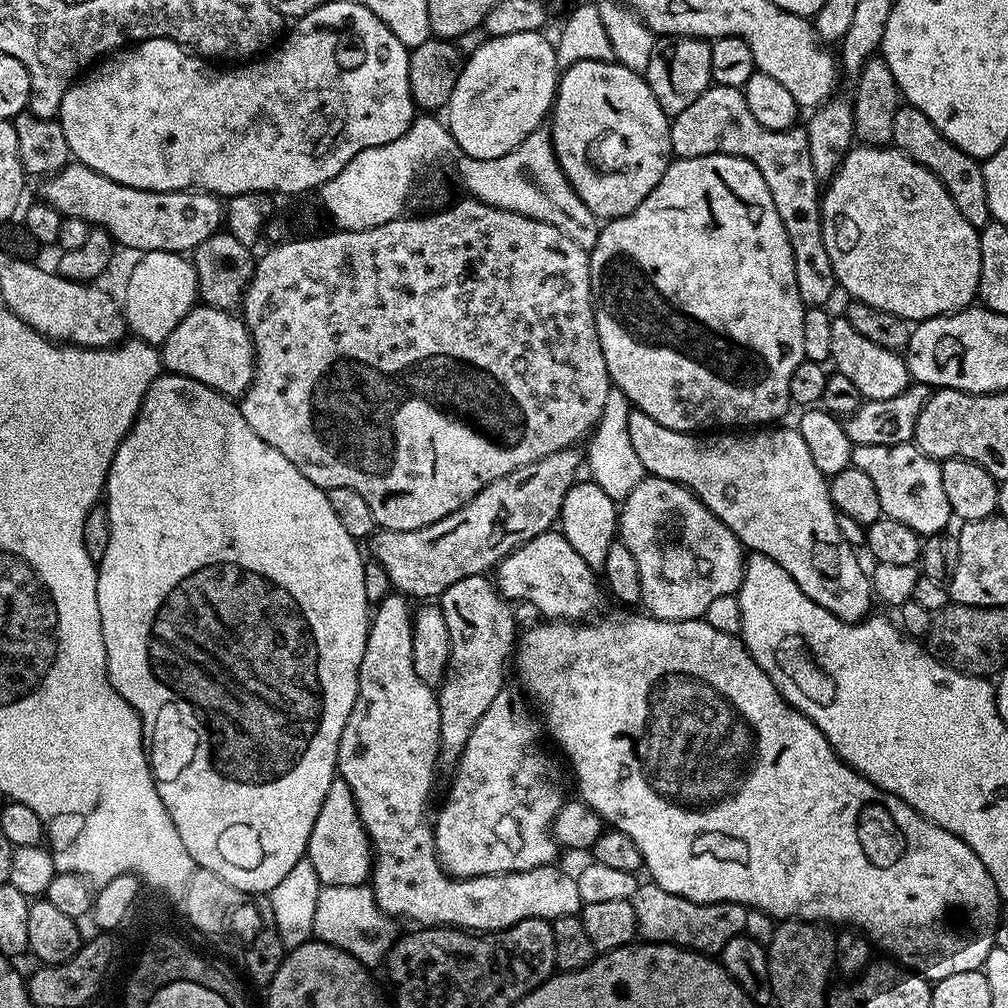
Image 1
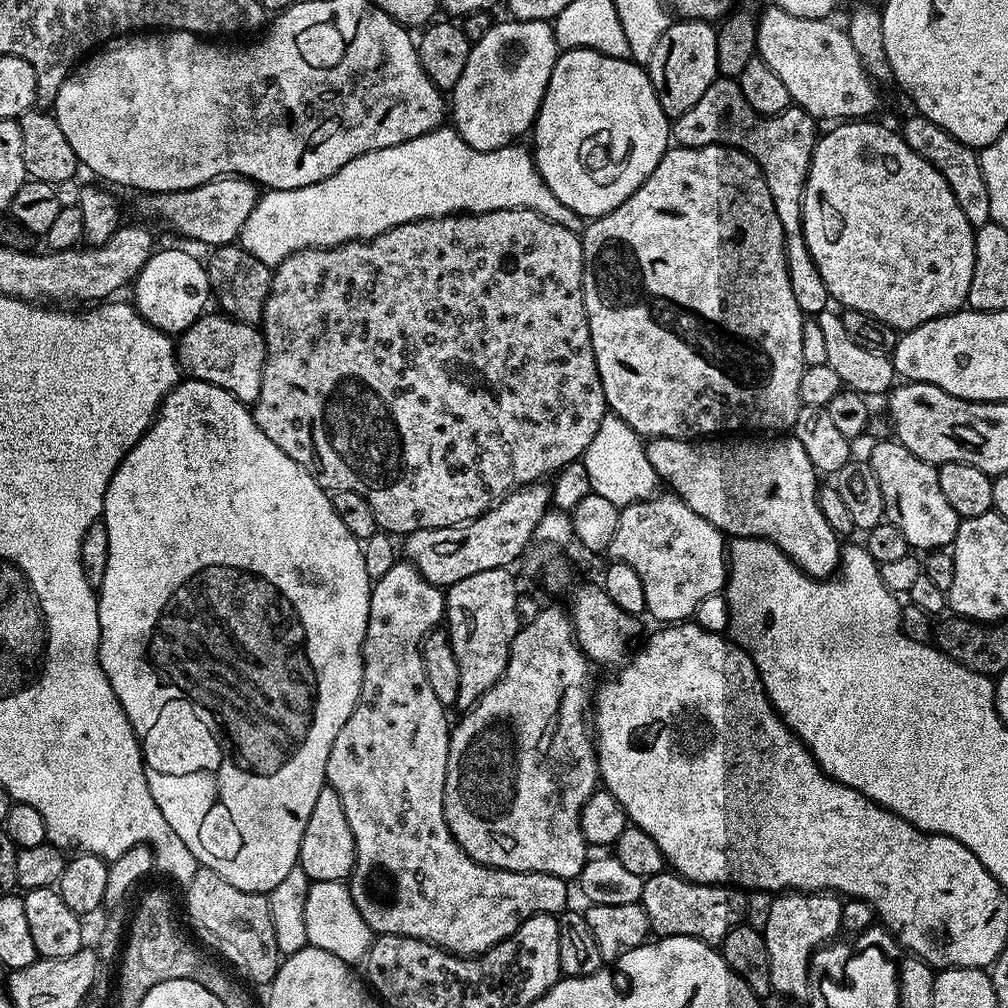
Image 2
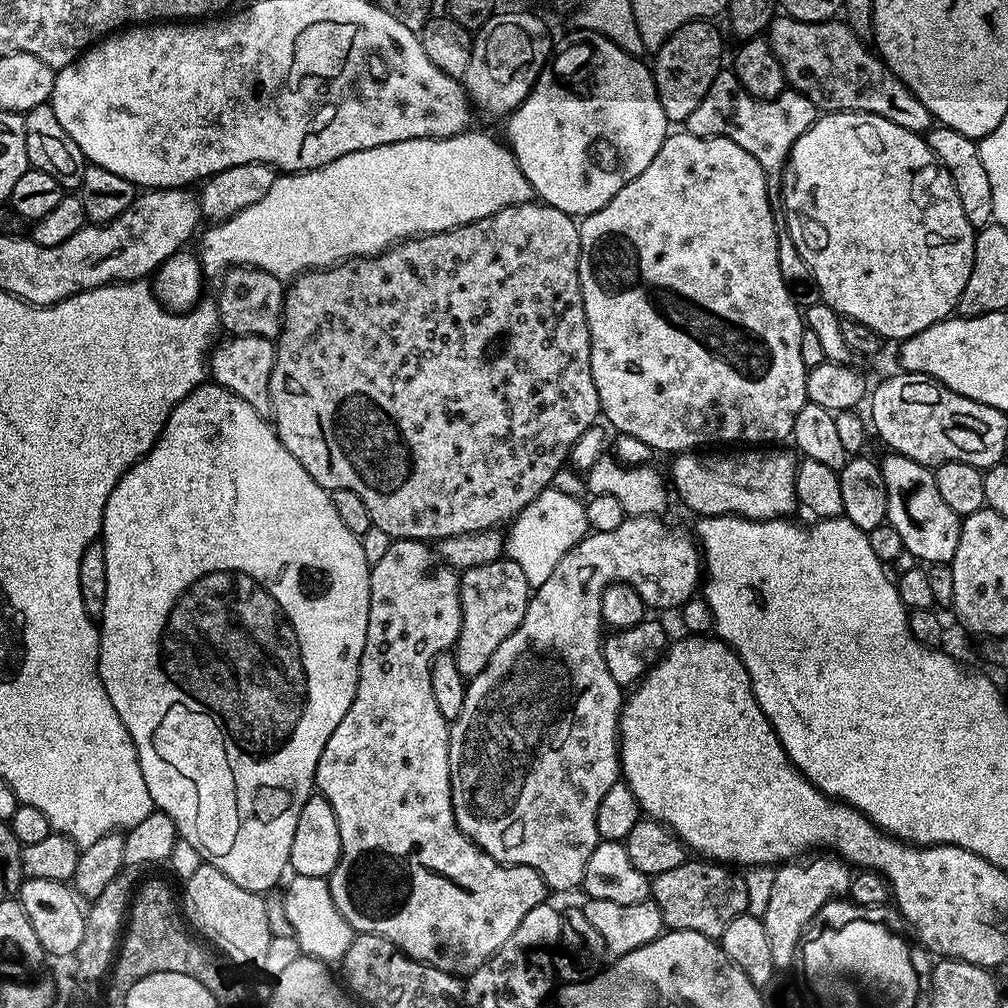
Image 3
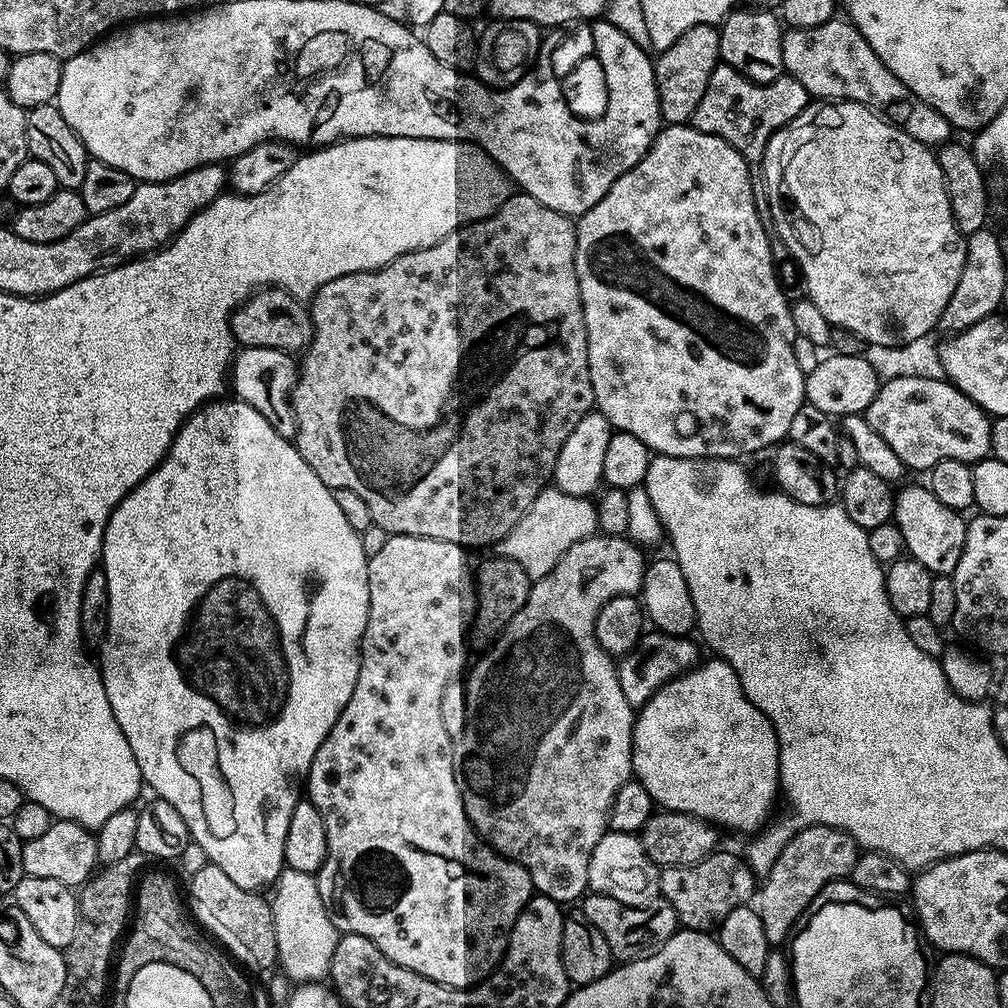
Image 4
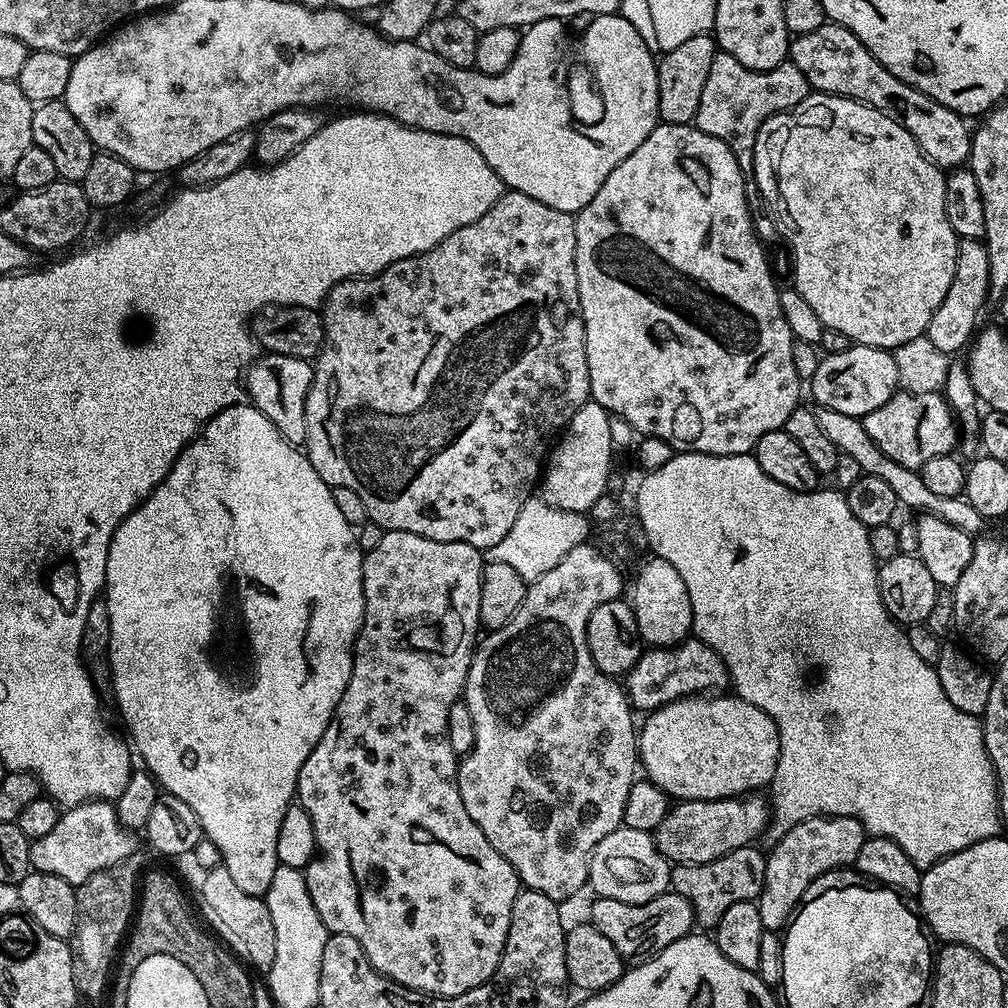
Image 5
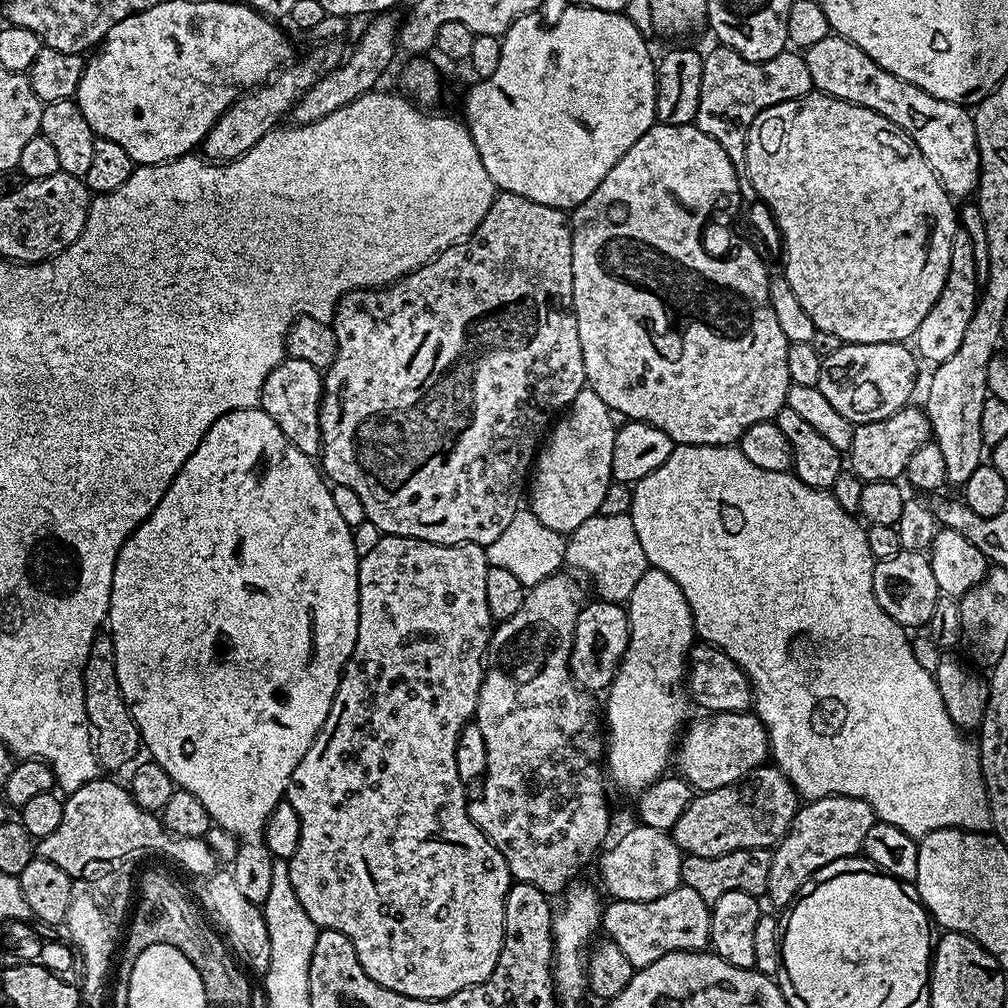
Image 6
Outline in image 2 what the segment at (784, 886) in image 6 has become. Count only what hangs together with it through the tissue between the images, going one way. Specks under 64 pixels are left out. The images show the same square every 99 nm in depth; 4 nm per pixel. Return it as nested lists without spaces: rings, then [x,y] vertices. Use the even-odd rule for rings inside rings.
[[[789,890],[777,895],[770,906],[770,918],[766,918],[766,926],[762,930],[766,942],[766,954],[770,954],[770,982],[773,993],[781,992],[784,996],[793,996],[800,1000],[809,995],[808,970],[812,967],[812,955],[821,946],[833,939],[835,932],[841,931],[842,900],[839,895],[827,892],[798,892]]]

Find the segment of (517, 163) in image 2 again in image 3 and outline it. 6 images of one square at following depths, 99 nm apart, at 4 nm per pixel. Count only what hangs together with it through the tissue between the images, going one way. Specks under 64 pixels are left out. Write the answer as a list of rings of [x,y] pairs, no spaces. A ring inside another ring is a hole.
[[[465,130],[456,136],[447,138],[433,138],[430,140],[407,140],[406,142],[394,142],[393,144],[383,144],[374,146],[370,150],[358,150],[354,154],[346,154],[334,162],[330,162],[321,168],[315,168],[309,172],[294,172],[291,174],[277,175],[270,190],[267,190],[260,202],[246,207],[240,213],[234,214],[228,220],[221,220],[213,223],[211,226],[203,229],[200,240],[200,252],[198,259],[200,267],[205,277],[219,277],[230,268],[237,266],[251,266],[261,268],[270,274],[281,278],[295,278],[302,272],[307,272],[313,268],[331,268],[334,264],[339,264],[341,260],[353,260],[355,256],[376,256],[383,252],[385,248],[391,248],[393,244],[415,238],[417,236],[426,236],[429,232],[445,232],[449,228],[457,228],[467,224],[469,220],[486,218],[494,214],[500,208],[509,208],[515,204],[527,204],[533,199],[534,193],[526,174],[518,166],[514,154],[508,149],[507,143],[495,140],[492,136],[487,136],[484,132],[472,132]]]

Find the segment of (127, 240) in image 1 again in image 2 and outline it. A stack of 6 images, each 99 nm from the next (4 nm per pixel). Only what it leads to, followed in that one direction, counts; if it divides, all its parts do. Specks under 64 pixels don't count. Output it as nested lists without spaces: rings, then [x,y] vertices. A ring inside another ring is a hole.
[[[220,176],[202,186],[187,188],[181,192],[153,192],[145,195],[140,208],[152,220],[165,224],[172,232],[208,244],[209,249],[223,244],[237,243],[238,234],[243,233],[245,222],[260,197],[259,187],[243,176]]]

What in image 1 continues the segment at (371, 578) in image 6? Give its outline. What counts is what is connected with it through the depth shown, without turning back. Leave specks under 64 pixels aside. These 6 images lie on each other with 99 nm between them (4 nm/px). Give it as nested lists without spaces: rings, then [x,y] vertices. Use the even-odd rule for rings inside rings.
[[[389,594],[384,597],[383,600],[380,601],[379,604],[375,605],[374,611],[370,616],[370,623],[368,625],[368,637],[366,638],[366,650],[362,654],[362,662],[360,663],[360,669],[358,670],[358,694],[354,698],[354,706],[350,710],[350,718],[346,718],[346,726],[342,730],[342,738],[338,742],[338,758],[336,759],[336,771],[338,773],[339,779],[344,780],[346,782],[346,786],[350,786],[352,788],[352,797],[354,798],[354,802],[358,806],[358,814],[362,818],[362,826],[365,830],[368,831],[368,840],[372,843],[373,850],[373,858],[372,858],[372,874],[370,877],[370,887],[372,889],[372,893],[374,894],[374,898],[376,899],[377,906],[386,913],[390,918],[401,918],[400,916],[405,916],[408,920],[413,920],[413,925],[416,926],[443,926],[445,928],[458,928],[466,932],[475,932],[477,934],[483,934],[486,932],[500,932],[503,928],[509,928],[510,926],[514,926],[518,922],[522,922],[523,920],[546,920],[553,921],[558,918],[562,918],[563,916],[575,916],[579,913],[582,907],[582,901],[580,899],[580,895],[578,894],[578,882],[576,881],[575,875],[570,871],[563,872],[562,869],[556,868],[557,866],[553,866],[552,864],[547,864],[546,866],[542,866],[541,868],[535,868],[534,870],[526,870],[525,872],[507,872],[506,874],[498,874],[497,876],[475,876],[474,878],[470,878],[469,880],[458,880],[455,876],[448,875],[447,872],[444,871],[440,866],[439,860],[436,859],[436,833],[434,831],[433,821],[430,819],[430,812],[428,816],[428,799],[432,796],[432,787],[436,784],[436,772],[438,773],[438,765],[440,763],[440,723],[438,722],[438,702],[436,701],[437,693],[430,686],[426,686],[426,682],[422,682],[422,678],[418,678],[418,674],[414,674],[414,662],[412,661],[412,655],[414,654],[414,638],[412,637],[412,614],[414,611],[413,605],[411,604],[409,597],[403,594]]]

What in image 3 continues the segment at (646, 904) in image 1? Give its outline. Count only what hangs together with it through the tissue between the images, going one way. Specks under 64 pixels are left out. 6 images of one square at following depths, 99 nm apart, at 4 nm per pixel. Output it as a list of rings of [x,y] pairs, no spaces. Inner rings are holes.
[[[689,858],[682,866],[666,870],[666,874],[651,877],[650,898],[658,910],[662,910],[662,918],[669,929],[690,930],[713,938],[720,937],[734,918],[745,915],[748,910],[743,875],[717,861],[703,858]]]

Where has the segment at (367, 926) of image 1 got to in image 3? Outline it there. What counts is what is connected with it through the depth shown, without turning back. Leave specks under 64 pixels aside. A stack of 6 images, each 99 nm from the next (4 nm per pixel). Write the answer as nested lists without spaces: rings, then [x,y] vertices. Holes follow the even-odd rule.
[[[293,875],[291,879],[287,881],[288,889],[282,892],[282,899],[286,910],[286,922],[291,935],[297,940],[301,953],[325,962],[343,961],[352,941],[354,930],[348,925],[346,918],[342,918],[342,914],[338,914],[328,893],[327,879],[323,876],[306,878],[298,875]]]

